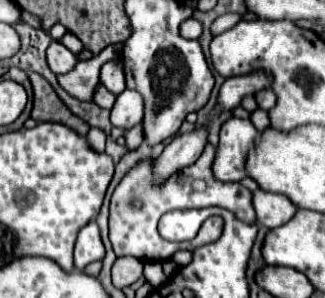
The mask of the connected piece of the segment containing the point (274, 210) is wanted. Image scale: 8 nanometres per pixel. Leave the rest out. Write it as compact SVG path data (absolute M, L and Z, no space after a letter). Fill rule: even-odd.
M254 190L252 202L258 222L264 224L266 228L278 228L296 214L296 206L284 194Z

